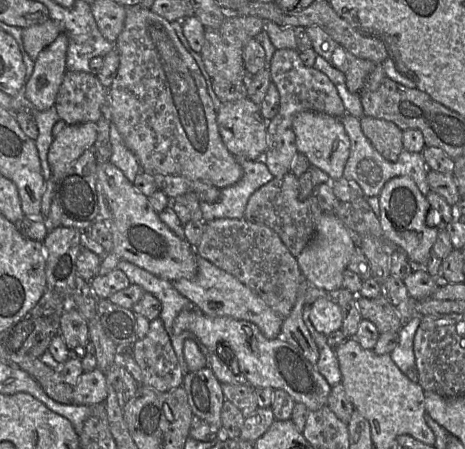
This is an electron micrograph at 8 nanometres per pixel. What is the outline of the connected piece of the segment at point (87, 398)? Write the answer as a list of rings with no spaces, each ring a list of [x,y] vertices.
[[[98,368],[84,372],[73,391],[73,403],[76,405],[95,405],[107,399],[106,374]]]

